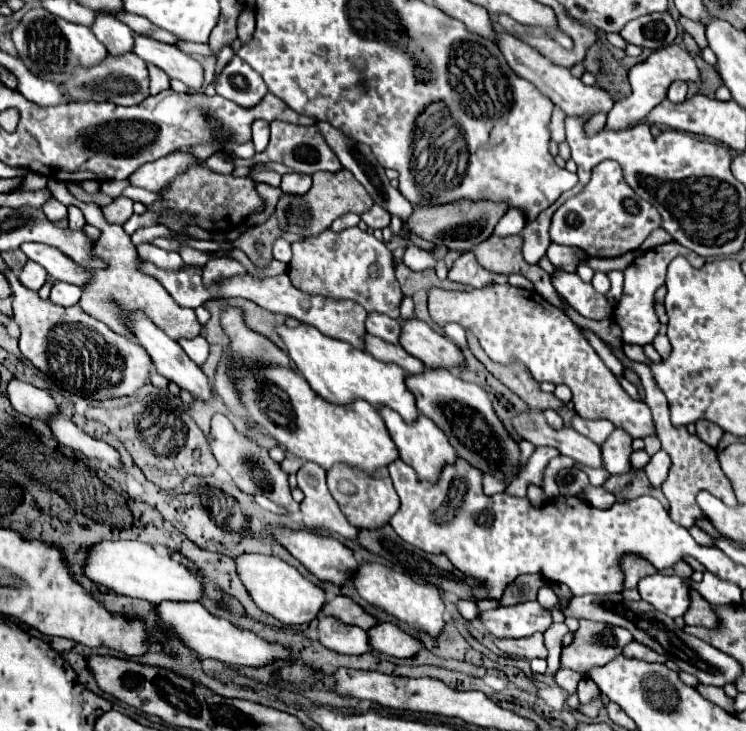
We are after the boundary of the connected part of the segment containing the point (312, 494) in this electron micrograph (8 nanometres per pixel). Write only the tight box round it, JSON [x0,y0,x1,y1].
[296,462,358,540]

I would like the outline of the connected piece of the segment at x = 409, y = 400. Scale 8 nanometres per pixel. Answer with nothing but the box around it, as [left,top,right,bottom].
[276,324,418,422]

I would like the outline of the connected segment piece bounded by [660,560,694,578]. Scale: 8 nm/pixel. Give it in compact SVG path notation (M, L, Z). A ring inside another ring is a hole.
M680 560L680 562L676 562L672 568L668 568L668 570L660 570L660 572L662 572L662 574L666 574L666 572L668 572L668 574L678 574L680 578L690 578L694 570L692 570L686 562Z

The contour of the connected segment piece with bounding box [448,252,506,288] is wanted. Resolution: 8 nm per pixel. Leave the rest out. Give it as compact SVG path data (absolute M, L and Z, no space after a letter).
M466 252L462 254L452 270L448 272L448 278L452 282L462 282L462 284L470 284L472 288L482 288L482 286L488 286L490 282L492 284L504 284L506 282L506 276L504 274L494 274L494 272L488 272L484 270L472 252Z

